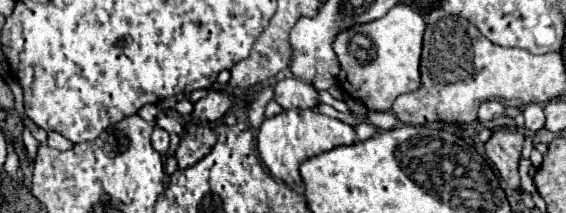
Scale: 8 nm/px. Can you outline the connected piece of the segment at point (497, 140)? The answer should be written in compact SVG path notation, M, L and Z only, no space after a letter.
M497 130L485 144L485 152L495 164L495 168L499 170L501 178L515 190L519 188L517 166L519 166L523 142L525 142L525 136L521 132Z

